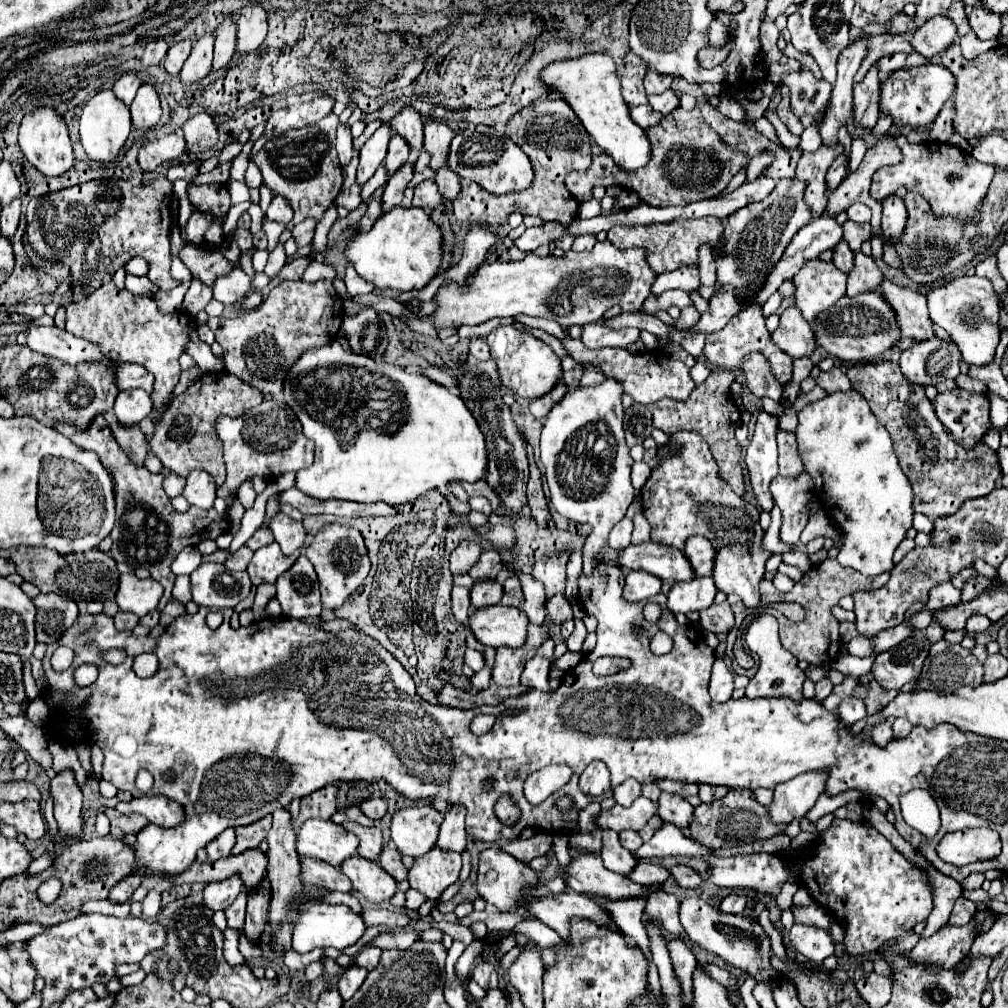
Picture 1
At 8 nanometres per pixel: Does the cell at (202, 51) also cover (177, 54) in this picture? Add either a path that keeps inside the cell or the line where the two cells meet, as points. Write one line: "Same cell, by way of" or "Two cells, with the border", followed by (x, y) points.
Two cells, with the border (179, 78), (182, 67), (184, 66), (186, 59), (188, 59), (189, 54), (191, 53), (193, 42)

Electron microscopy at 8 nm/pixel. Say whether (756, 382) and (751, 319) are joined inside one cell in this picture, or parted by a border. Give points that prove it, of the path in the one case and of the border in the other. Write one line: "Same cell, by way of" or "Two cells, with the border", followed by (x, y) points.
Two cells, with the border (743, 372), (745, 360), (752, 353), (761, 353), (761, 356), (764, 356), (765, 360), (769, 363), (770, 371), (775, 380), (784, 385)

